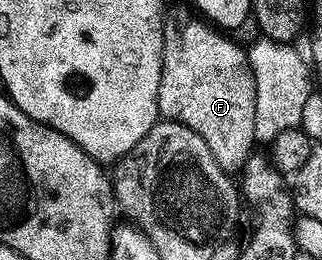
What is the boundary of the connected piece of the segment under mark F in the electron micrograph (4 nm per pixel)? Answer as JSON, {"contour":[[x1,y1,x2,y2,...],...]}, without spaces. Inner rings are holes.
{"contour":[[172,19,164,22,162,75,158,83,160,117,182,123,202,135,223,169,240,171,258,145,254,131,254,75,245,46,235,45,228,38,231,36,200,21,185,25]]}

